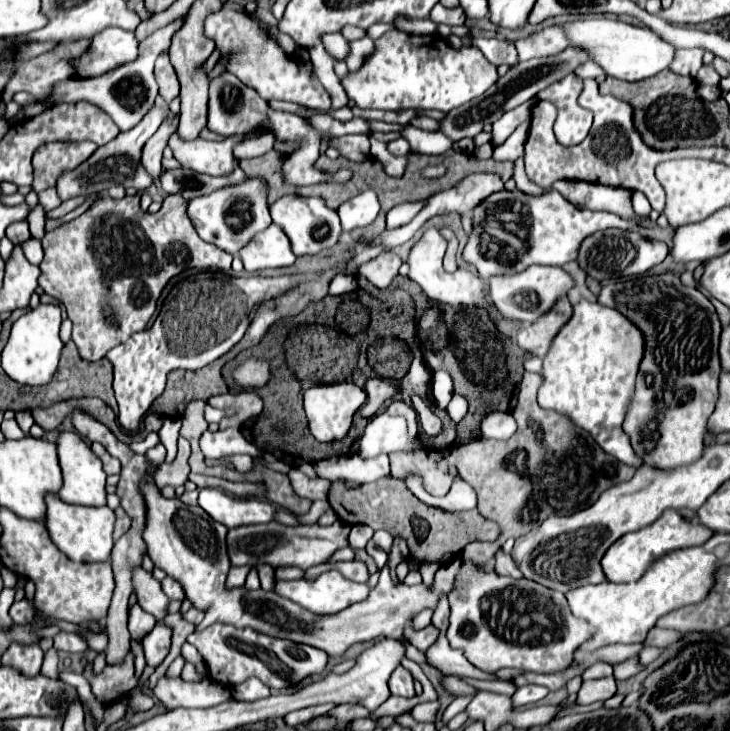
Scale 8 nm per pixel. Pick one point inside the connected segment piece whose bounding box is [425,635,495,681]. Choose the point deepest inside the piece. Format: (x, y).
(451, 661)

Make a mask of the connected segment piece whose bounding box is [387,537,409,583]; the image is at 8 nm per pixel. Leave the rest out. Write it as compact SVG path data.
M393 537L393 545L391 545L389 553L387 553L387 565L390 567L390 574L395 583L400 583L395 573L395 567L397 567L397 563L401 563L407 555L409 555L409 551L407 551L405 541L403 541L401 537Z

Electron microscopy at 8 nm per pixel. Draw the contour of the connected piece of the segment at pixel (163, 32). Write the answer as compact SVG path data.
M185 15L175 19L175 23L169 23L157 31L153 31L147 39L139 43L139 57L135 61L129 61L127 65L119 65L119 69L111 69L111 73L103 73L101 77L89 77L89 79L69 79L61 81L53 87L49 101L59 103L75 103L75 101L91 101L99 105L109 117L115 121L115 125L121 131L133 129L151 109L157 97L157 83L153 77L153 63L161 51L167 51L171 47L173 35L183 27Z

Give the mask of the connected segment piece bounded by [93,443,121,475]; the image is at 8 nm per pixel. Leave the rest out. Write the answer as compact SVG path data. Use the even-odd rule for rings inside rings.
M93 443L93 453L103 461L103 471L105 471L107 475L113 475L113 473L119 473L119 471L121 471L121 463L119 463L115 457L111 457L111 455L103 449L103 445Z

